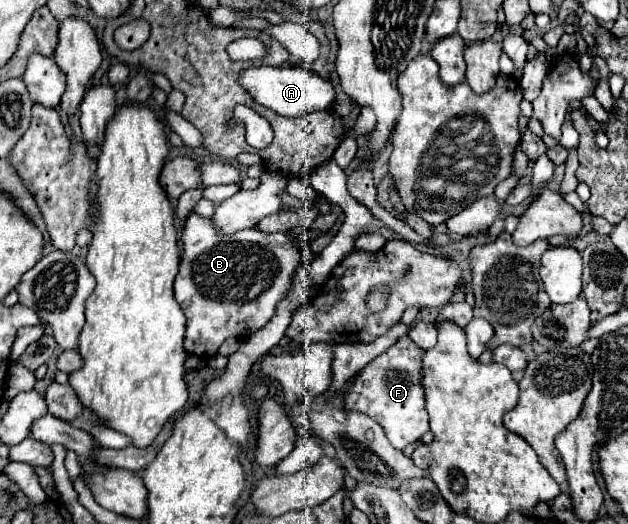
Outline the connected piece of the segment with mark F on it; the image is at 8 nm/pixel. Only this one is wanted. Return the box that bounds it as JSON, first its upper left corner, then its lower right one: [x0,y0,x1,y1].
[344,335,428,451]

